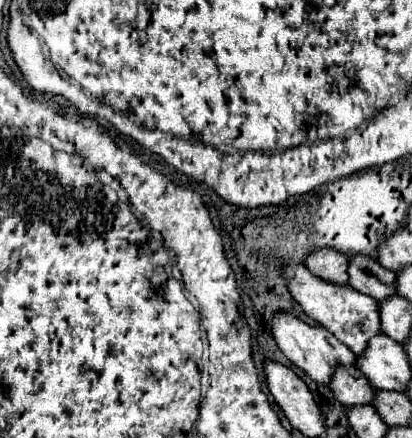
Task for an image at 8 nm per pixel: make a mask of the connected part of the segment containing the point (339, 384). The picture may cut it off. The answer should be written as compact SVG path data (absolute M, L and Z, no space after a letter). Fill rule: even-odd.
M339 366L333 374L333 382L329 384L329 388L335 394L335 398L345 406L371 404L375 398L375 388L355 366Z

